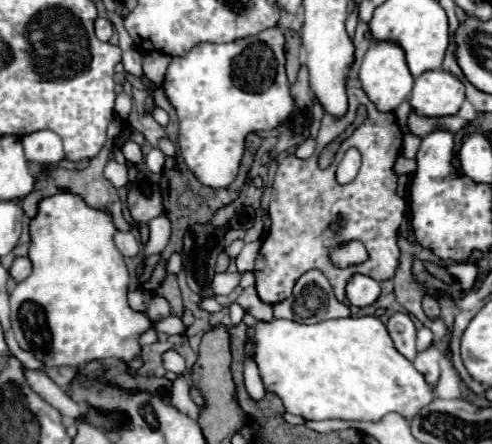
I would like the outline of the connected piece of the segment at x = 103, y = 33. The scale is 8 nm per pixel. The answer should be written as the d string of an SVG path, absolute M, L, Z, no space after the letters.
M99 18L95 22L95 34L101 42L109 42L111 36L113 36L113 24L107 18Z

